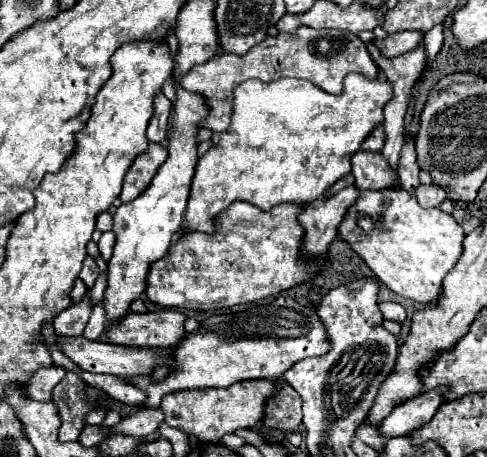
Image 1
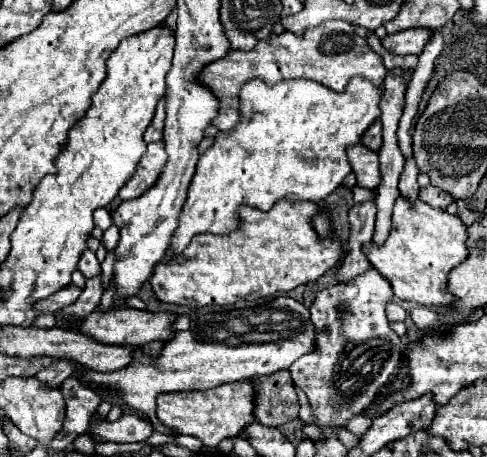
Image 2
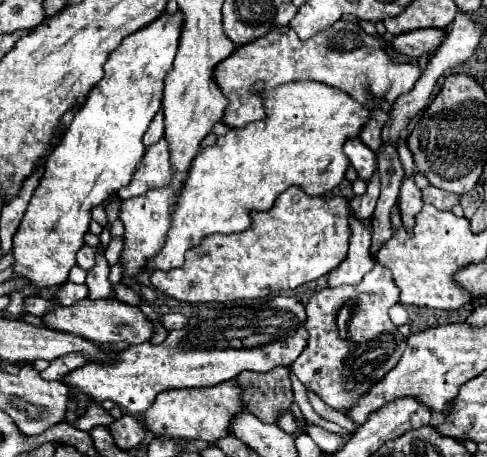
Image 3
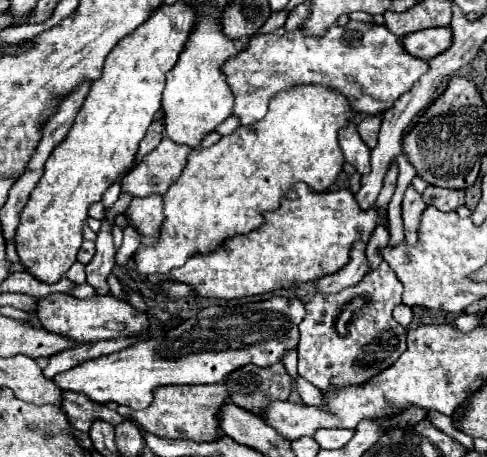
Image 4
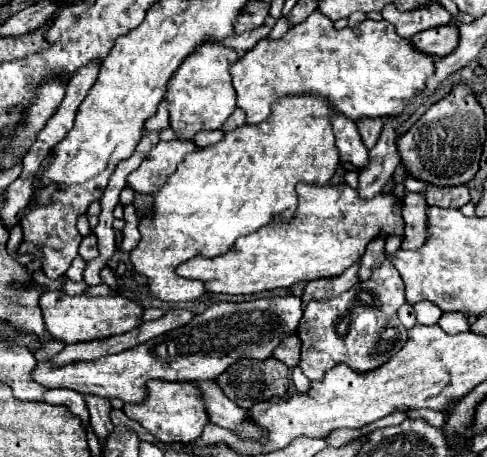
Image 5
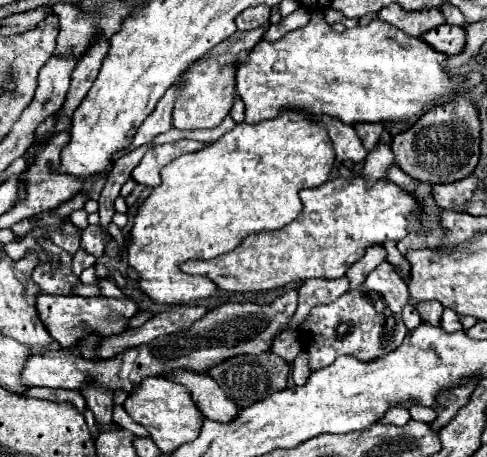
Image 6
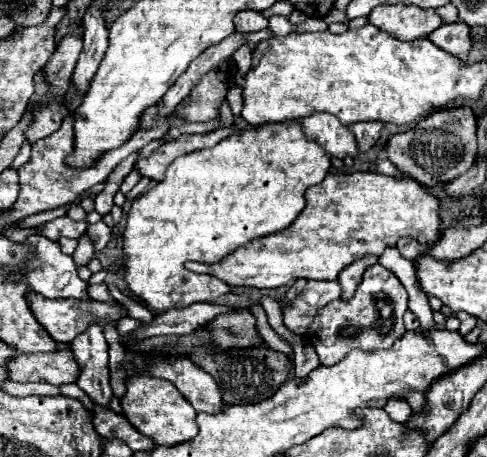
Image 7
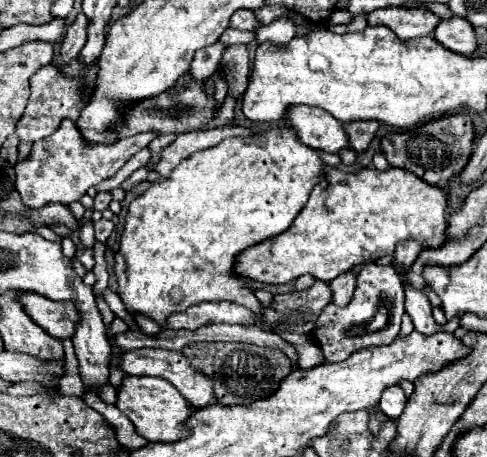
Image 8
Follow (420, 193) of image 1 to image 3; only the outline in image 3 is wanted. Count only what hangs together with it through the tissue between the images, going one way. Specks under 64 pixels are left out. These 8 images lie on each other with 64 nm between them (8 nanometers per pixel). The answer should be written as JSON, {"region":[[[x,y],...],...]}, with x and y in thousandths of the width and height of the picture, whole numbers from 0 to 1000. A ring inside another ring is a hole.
{"region":[[[875,407],[867,416],[867,438],[871,438],[871,446],[895,451],[899,460],[928,460],[945,442],[945,429],[916,425],[912,416],[899,416],[891,407]]]}

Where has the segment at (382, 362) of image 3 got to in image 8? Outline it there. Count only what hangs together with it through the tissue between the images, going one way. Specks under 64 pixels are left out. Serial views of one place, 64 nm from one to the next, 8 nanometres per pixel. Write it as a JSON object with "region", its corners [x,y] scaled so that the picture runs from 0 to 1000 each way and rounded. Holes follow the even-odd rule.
{"region":[[[760,573],[735,600],[731,639],[719,665],[710,674],[674,665],[661,678],[645,713],[645,740],[674,792],[702,792],[739,761],[789,757],[809,748],[821,726],[821,696],[830,687],[830,621],[821,613],[825,608],[809,586]]]}

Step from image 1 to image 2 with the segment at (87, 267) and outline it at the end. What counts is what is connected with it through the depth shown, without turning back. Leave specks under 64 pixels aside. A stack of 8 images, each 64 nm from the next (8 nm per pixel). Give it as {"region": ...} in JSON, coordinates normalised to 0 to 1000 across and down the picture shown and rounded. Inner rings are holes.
{"region":[[[189,547],[168,551],[164,573],[160,573],[160,591],[164,591],[177,608],[201,600],[201,591],[205,591],[205,573],[201,573],[201,565],[197,565],[197,556],[193,556]]]}

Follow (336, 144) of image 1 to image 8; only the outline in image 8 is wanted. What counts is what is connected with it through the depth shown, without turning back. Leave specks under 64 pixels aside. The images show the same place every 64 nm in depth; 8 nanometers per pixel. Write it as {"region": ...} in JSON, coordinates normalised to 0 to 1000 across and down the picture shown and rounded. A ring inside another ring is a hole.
{"region":[[[587,276],[587,280],[550,284],[550,289],[526,293],[526,298],[517,298],[517,302],[464,302],[464,306],[456,306],[448,319],[427,324],[427,328],[419,328],[419,333],[402,333],[398,341],[374,350],[374,354],[361,363],[361,372],[357,372],[341,394],[316,398],[316,403],[312,403],[292,429],[283,429],[283,433],[267,446],[267,455],[263,455],[263,477],[259,477],[263,499],[255,499],[251,521],[246,521],[246,547],[242,547],[238,560],[234,560],[234,604],[238,604],[238,613],[242,613],[242,648],[246,648],[251,661],[259,665],[263,683],[267,683],[271,691],[279,691],[279,687],[300,691],[300,696],[316,700],[316,705],[320,705],[324,713],[333,713],[333,718],[337,718],[337,700],[341,700],[353,683],[378,683],[378,678],[386,678],[390,670],[411,665],[411,661],[472,659],[487,665],[501,665],[501,670],[509,670],[517,683],[530,683],[538,670],[534,670],[530,652],[522,648],[522,639],[505,626],[509,613],[501,613],[497,604],[485,604],[485,600],[480,600],[485,560],[489,560],[493,551],[501,551],[505,543],[513,543],[513,538],[522,538],[522,534],[530,534],[530,530],[538,530],[538,525],[546,525],[546,521],[563,521],[567,512],[587,508],[587,503],[600,495],[608,468],[616,464],[616,455],[620,455],[624,442],[632,438],[637,416],[641,416],[645,403],[653,403],[657,389],[665,385],[661,363],[665,363],[665,359],[661,359],[661,350],[653,346],[649,328],[624,319],[624,315],[608,302],[608,289],[604,289],[600,280],[591,280],[591,276]]]}

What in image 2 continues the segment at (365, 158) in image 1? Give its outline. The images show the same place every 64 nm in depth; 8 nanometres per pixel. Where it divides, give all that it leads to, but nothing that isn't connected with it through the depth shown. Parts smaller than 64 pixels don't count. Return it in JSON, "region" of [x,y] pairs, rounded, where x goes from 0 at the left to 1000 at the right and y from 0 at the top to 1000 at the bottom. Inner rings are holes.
{"region":[[[747,315],[715,319],[715,350],[723,372],[731,376],[735,403],[747,411],[772,411],[780,403],[780,372],[776,372],[776,337],[747,324]]]}

